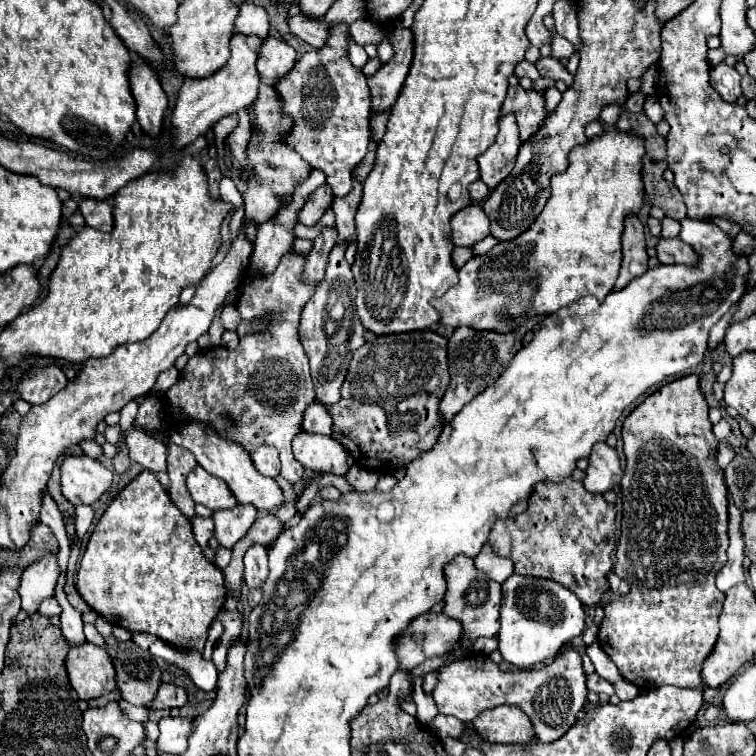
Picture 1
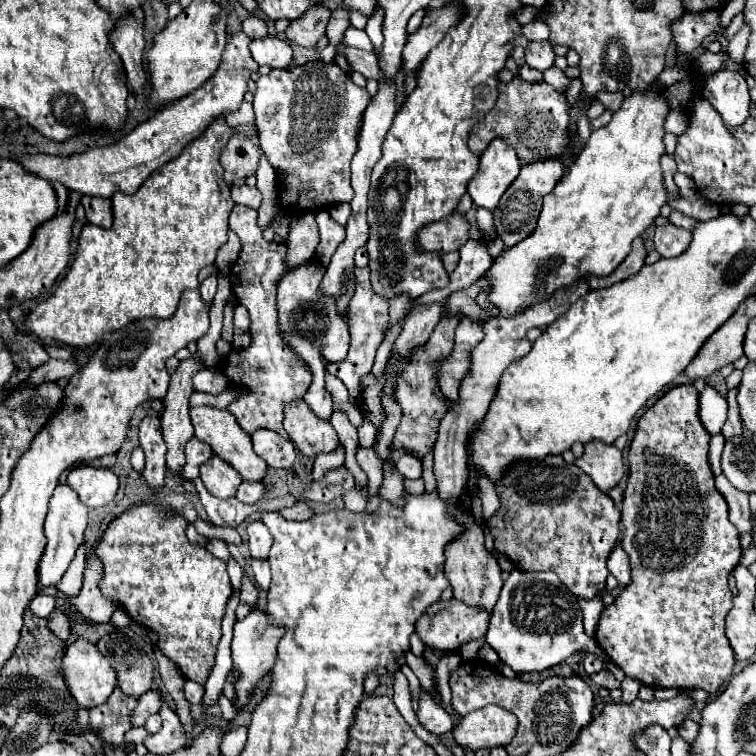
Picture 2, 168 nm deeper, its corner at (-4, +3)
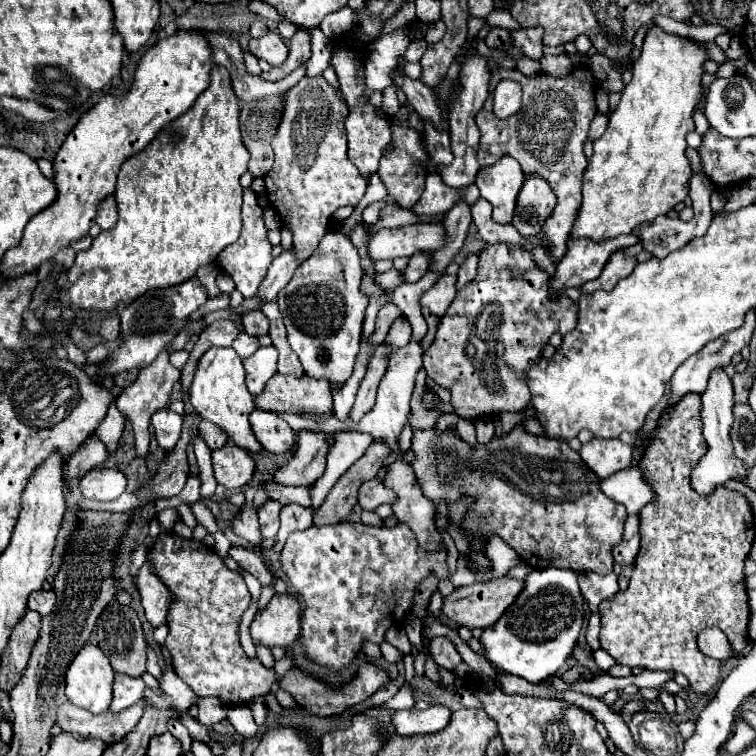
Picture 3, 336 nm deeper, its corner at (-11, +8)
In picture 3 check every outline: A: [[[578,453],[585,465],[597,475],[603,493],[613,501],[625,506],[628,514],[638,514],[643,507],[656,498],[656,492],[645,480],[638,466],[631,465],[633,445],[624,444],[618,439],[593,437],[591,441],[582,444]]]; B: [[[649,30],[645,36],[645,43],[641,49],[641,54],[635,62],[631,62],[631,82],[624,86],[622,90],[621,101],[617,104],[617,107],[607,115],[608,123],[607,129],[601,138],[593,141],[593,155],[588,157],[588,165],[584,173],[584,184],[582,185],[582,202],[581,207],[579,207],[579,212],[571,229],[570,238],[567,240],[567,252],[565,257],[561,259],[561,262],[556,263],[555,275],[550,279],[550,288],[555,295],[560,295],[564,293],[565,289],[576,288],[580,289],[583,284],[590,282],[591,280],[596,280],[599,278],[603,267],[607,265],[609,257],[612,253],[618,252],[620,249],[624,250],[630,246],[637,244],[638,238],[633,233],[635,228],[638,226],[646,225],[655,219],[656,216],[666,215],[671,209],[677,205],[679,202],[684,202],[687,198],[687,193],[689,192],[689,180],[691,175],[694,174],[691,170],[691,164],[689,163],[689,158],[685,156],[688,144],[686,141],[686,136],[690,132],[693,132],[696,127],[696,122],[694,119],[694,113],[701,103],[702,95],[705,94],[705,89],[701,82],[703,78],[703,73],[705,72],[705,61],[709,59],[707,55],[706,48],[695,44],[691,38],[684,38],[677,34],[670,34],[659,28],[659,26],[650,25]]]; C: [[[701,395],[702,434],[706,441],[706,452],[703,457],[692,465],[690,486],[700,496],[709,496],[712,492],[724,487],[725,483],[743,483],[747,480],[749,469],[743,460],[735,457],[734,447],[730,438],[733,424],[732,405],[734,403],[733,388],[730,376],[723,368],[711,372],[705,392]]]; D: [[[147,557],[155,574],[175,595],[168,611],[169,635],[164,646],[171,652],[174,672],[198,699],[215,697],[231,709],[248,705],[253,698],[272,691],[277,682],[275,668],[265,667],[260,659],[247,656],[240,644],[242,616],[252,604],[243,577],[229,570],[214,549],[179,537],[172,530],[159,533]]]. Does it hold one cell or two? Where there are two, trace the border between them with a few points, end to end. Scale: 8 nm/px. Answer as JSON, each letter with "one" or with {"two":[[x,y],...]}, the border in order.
{"A":{"two":[[632,465],[619,469],[600,481]]},"B":{"two":[[632,233],[619,234],[615,237],[600,240],[594,240],[588,236],[570,237]]},"C":"one","D":"one"}

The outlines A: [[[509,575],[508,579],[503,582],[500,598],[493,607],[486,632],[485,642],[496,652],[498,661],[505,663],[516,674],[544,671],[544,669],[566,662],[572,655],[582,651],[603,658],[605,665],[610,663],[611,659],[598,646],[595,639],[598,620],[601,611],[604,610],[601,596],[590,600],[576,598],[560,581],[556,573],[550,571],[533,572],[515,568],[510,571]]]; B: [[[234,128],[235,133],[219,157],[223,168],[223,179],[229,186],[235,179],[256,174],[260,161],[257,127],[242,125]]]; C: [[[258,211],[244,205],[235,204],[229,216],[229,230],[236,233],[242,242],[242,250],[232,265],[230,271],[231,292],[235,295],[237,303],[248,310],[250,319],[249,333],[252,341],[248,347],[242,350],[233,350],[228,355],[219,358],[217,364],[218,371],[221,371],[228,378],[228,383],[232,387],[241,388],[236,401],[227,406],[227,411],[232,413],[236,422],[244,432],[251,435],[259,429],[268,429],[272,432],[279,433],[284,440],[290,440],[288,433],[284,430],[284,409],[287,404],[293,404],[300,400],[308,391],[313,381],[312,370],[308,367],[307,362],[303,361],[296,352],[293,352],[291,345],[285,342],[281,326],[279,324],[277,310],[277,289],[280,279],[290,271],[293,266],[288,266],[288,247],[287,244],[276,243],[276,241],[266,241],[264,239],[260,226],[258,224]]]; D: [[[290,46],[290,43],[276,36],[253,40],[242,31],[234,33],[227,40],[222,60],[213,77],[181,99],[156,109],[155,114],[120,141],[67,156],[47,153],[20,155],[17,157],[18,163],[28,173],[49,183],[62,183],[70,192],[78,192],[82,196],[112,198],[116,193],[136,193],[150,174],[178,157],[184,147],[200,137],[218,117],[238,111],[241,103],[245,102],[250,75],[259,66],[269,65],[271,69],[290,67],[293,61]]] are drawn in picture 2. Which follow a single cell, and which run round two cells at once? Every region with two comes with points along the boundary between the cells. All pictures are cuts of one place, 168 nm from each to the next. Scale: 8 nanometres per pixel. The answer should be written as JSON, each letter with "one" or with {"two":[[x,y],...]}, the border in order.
{"A":{"two":[[579,599],[578,603],[582,613],[583,629],[594,637]]},"B":"one","C":"one","D":{"two":[[253,40],[249,43],[248,47],[251,56],[259,65]]}}

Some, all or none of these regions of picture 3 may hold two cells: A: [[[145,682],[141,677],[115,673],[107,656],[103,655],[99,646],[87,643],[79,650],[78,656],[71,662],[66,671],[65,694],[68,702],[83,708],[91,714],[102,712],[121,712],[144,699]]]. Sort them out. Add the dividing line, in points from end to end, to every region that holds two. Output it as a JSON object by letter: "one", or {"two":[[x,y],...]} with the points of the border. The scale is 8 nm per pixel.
{"A":{"two":[[116,673],[111,680],[109,710]]}}

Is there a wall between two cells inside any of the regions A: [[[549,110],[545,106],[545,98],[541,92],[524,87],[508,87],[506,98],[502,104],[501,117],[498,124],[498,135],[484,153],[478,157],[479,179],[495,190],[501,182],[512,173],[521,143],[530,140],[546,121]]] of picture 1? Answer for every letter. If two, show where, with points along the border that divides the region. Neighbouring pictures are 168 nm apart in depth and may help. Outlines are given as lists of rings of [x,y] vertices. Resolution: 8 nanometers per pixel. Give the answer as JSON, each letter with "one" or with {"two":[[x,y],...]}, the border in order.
{"A":{"two":[[501,116],[505,113],[511,113],[515,117],[520,143]]}}

